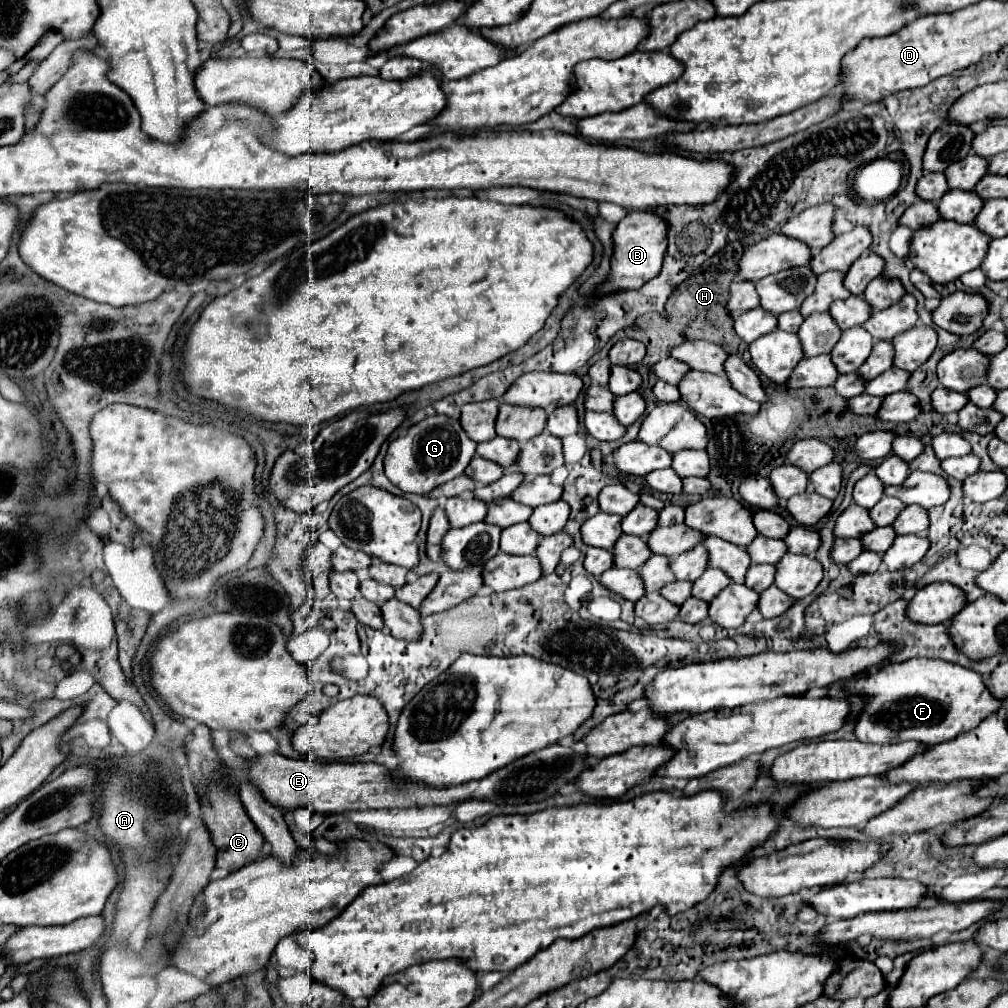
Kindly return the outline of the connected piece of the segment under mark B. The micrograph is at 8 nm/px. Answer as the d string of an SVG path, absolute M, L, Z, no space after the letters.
M629 211L613 231L613 257L609 277L599 285L599 289L593 295L605 297L617 291L643 287L643 283L659 275L665 251L667 251L667 225L653 211Z

